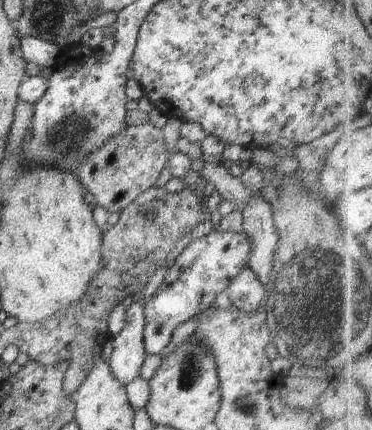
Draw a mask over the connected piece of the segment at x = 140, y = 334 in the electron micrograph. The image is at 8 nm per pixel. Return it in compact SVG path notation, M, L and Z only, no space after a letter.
M143 302L126 308L127 324L113 337L113 352L108 360L113 376L126 387L140 377L141 364L146 357L144 347L145 314Z

